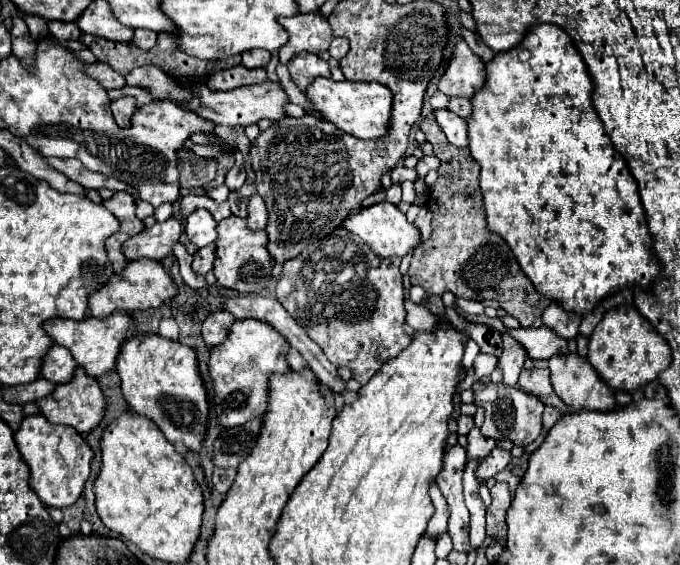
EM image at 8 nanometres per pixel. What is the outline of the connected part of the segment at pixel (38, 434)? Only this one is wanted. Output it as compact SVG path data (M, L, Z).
M35 414L23 420L21 428L15 432L15 442L31 468L31 488L45 506L67 508L79 500L85 482L91 476L95 452L75 428L51 424L47 418L43 418L43 414Z

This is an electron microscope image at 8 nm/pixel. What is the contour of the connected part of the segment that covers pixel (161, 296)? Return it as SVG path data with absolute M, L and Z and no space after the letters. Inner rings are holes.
M141 258L141 260L129 262L121 274L115 274L109 280L107 286L103 286L101 290L97 290L89 296L89 312L95 318L107 318L111 312L117 312L117 310L135 312L135 310L159 308L159 306L171 302L177 296L177 292L179 292L179 288L175 284L175 280L165 272L161 262Z

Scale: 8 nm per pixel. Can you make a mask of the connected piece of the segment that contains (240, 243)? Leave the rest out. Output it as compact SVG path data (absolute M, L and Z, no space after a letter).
M231 216L217 224L217 234L219 234L215 240L217 258L215 258L213 272L219 280L219 284L223 288L235 290L239 294L261 294L263 290L267 290L267 284L273 280L271 268L275 266L275 260L271 258L271 254L267 250L269 238L267 238L265 230L251 232L243 218Z

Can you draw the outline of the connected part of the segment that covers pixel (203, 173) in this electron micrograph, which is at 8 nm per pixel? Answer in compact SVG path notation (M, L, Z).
M179 150L179 172L181 172L181 188L195 190L209 184L215 178L217 166L209 158L195 156L189 150Z

